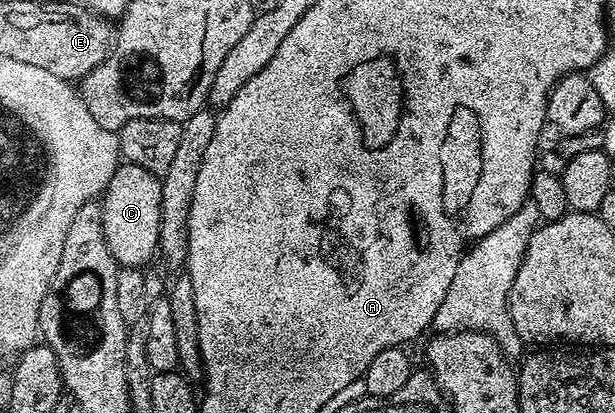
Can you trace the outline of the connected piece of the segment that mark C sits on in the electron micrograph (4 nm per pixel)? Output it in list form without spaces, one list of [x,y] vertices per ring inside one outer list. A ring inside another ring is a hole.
[[[129,163],[119,164],[112,179],[101,194],[102,226],[108,251],[122,267],[142,267],[145,261],[158,252],[160,235],[160,191],[162,183],[159,174],[146,171]]]

